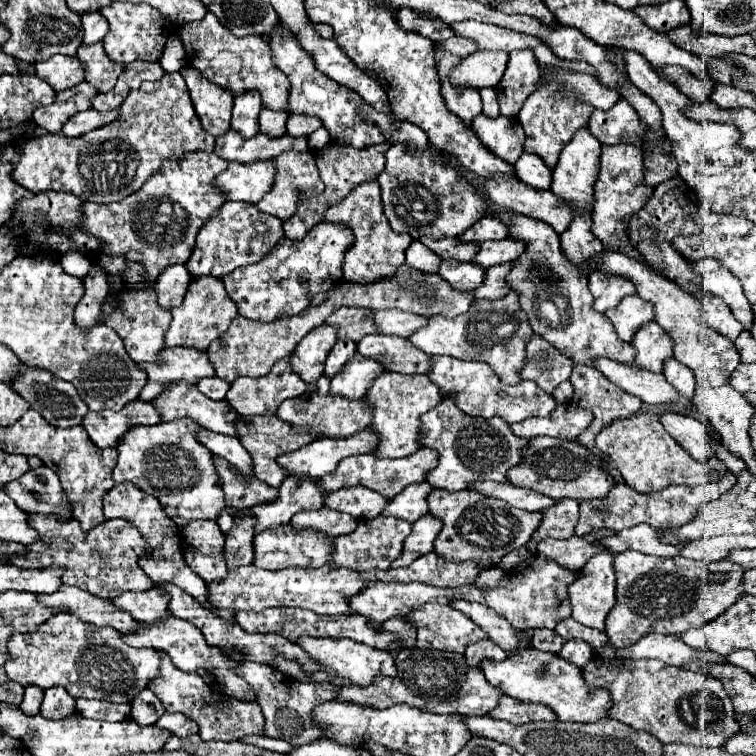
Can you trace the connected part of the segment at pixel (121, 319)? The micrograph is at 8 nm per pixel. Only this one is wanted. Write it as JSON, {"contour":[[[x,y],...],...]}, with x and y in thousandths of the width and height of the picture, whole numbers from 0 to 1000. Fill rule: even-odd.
{"contour":[[[192,374],[187,382],[160,382],[152,393],[152,406],[144,417],[139,417],[139,430],[152,435],[155,443],[165,454],[168,470],[181,478],[202,478],[208,464],[216,462],[216,443],[218,435],[224,435],[226,411],[216,409],[208,398],[208,385],[202,374]]]}

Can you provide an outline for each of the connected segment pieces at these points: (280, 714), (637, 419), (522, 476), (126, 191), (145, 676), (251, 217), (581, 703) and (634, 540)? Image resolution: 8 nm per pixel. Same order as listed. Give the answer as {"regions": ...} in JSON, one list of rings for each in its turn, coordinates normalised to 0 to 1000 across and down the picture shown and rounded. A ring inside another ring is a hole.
{"regions":[[[[316,877],[311,882],[311,890],[319,893],[329,909],[337,914],[337,927],[345,933],[348,946],[351,946],[351,972],[358,978],[374,978],[385,985],[403,985],[409,980],[425,978],[425,964],[414,959],[411,940],[417,933],[430,930],[446,919],[446,906],[440,903],[398,903],[388,901],[385,896],[377,896],[374,890],[366,890],[358,885],[358,880],[345,880],[345,877]]],[[[843,546],[840,552],[813,557],[790,575],[787,589],[792,597],[806,602],[808,612],[819,620],[824,636],[845,652],[874,649],[885,642],[922,644],[954,636],[962,628],[962,618],[951,607],[935,612],[917,610],[917,604],[911,604],[911,599],[898,591],[898,586],[880,570],[872,552],[864,546]]],[[[705,578],[700,581],[700,589],[692,594],[689,612],[676,618],[671,623],[671,636],[681,644],[705,647],[716,655],[724,655],[729,660],[755,657],[763,663],[774,660],[795,660],[806,647],[811,647],[811,636],[806,636],[806,628],[792,618],[790,599],[774,594],[763,583],[742,583],[734,578]]],[[[237,94],[231,97],[218,97],[216,104],[210,107],[192,107],[187,110],[184,118],[176,118],[168,131],[163,134],[157,144],[157,157],[149,160],[147,165],[139,165],[123,176],[115,176],[112,181],[104,181],[102,187],[91,187],[83,179],[70,179],[70,176],[57,176],[46,179],[33,187],[28,194],[28,210],[22,221],[15,229],[15,237],[33,247],[41,255],[54,255],[54,253],[86,253],[97,255],[110,266],[123,266],[123,269],[149,269],[160,266],[168,258],[179,255],[187,250],[187,245],[208,226],[213,226],[213,218],[226,210],[239,210],[245,202],[255,200],[282,200],[284,181],[271,176],[266,171],[266,160],[261,160],[261,149],[255,144],[253,128],[247,123],[245,104],[239,102]]],[[[70,811],[44,837],[17,837],[9,851],[9,861],[15,866],[15,872],[7,877],[7,888],[12,898],[28,903],[30,909],[52,906],[54,911],[65,911],[81,906],[99,925],[112,922],[112,925],[139,925],[149,930],[171,930],[187,911],[194,909],[194,901],[208,896],[208,882],[210,882],[208,861],[179,858],[157,845],[157,835],[147,829],[118,827],[91,811]]],[[[298,266],[290,279],[271,292],[266,306],[261,308],[261,319],[255,327],[255,335],[247,345],[247,356],[255,366],[279,364],[279,366],[295,366],[298,361],[306,361],[313,353],[332,351],[335,345],[345,345],[366,319],[372,319],[374,311],[374,292],[345,282],[332,269],[313,269],[313,266]]],[[[705,856],[689,858],[681,866],[673,866],[668,874],[636,874],[636,888],[642,890],[644,901],[663,911],[668,919],[697,927],[697,930],[716,930],[734,940],[739,954],[766,954],[766,956],[784,956],[800,948],[800,938],[806,938],[806,917],[795,911],[779,911],[771,901],[769,885],[753,880],[734,864],[721,864]]],[[[840,694],[835,700],[821,700],[808,710],[798,710],[792,718],[811,731],[837,726],[837,729],[848,729],[848,731],[858,731],[858,734],[872,734],[872,737],[898,734],[898,724],[869,716],[869,705],[872,702],[858,694]]]]}

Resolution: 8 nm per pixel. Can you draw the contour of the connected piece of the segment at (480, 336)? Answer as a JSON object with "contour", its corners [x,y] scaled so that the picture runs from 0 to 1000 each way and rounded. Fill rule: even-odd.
{"contour":[[[676,385],[657,398],[626,401],[620,414],[602,422],[573,417],[565,422],[565,430],[554,433],[538,448],[565,470],[594,470],[602,475],[642,478],[652,485],[655,493],[665,496],[668,507],[684,507],[689,504],[684,491],[692,485],[694,478],[692,456],[694,451],[700,451],[700,440],[705,440],[705,435],[694,414],[689,414],[689,406],[684,403],[684,390]]]}

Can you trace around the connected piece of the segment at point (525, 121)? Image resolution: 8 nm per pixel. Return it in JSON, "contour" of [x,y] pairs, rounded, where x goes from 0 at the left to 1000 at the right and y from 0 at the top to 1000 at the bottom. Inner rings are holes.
{"contour":[[[716,118],[716,123],[702,123],[692,136],[689,149],[684,152],[697,179],[694,202],[713,205],[726,224],[737,218],[742,197],[758,184],[758,179],[779,163],[779,155],[784,147],[784,142],[779,139],[758,139],[758,134],[747,134],[747,123],[737,123],[737,126],[739,128],[731,128],[726,118]]]}

